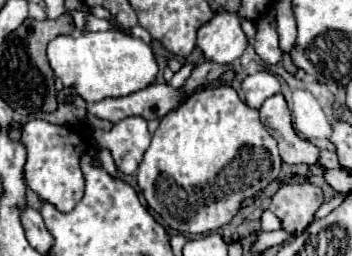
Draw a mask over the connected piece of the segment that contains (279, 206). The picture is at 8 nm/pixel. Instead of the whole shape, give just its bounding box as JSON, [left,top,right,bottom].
[270,184,322,236]

